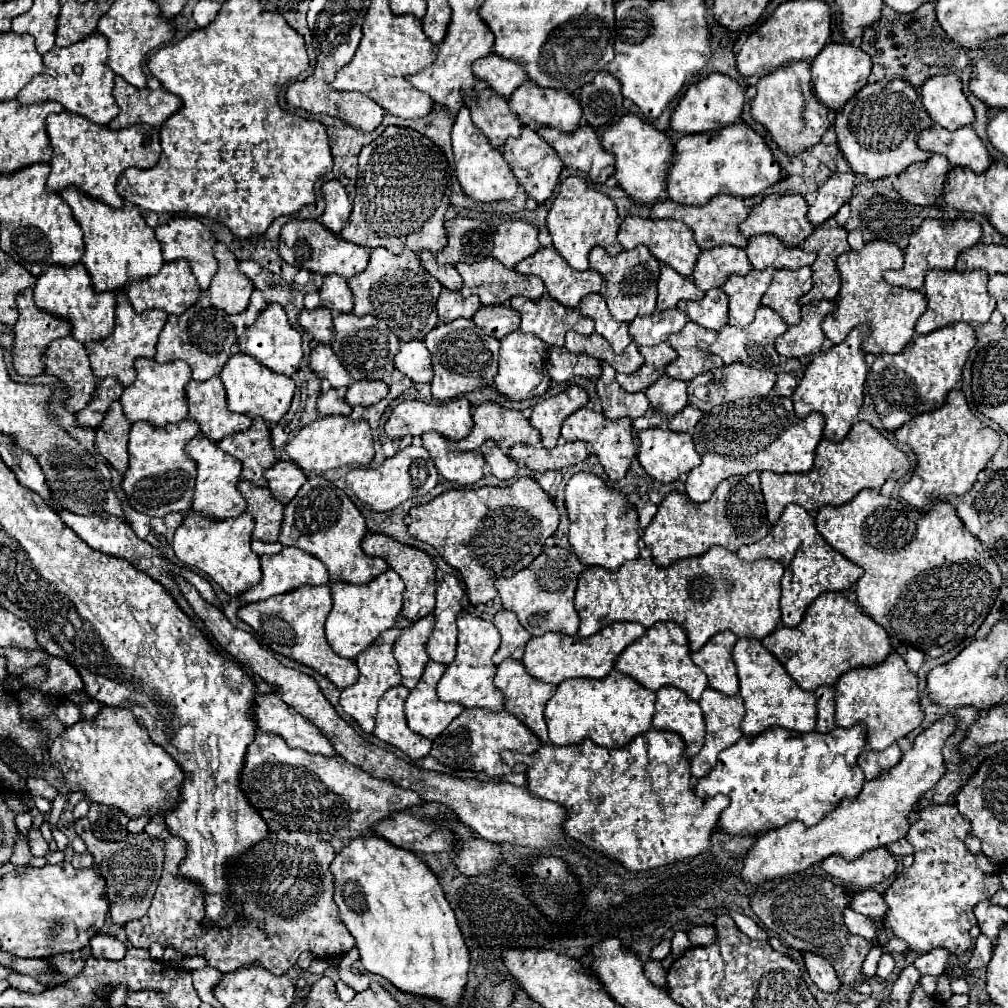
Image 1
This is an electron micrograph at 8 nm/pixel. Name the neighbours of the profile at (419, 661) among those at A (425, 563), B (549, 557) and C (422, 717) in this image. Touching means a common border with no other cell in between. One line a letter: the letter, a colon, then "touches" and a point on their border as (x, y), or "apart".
A: touches (421, 618)
B: apart
C: touches (421, 675)

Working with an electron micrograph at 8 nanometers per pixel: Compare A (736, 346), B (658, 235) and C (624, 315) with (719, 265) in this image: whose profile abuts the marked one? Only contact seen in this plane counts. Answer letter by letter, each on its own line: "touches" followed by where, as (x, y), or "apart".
A: apart
B: touches (695, 263)
C: apart

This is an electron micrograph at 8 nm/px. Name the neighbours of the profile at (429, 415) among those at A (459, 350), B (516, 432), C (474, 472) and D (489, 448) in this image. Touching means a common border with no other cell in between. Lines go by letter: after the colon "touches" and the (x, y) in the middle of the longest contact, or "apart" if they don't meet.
A: touches (449, 400)
B: touches (469, 430)
C: touches (439, 433)
D: apart

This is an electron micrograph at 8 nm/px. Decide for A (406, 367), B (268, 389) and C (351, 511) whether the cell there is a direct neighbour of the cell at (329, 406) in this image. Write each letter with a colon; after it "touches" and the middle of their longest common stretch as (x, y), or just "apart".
A: apart
B: apart
C: apart

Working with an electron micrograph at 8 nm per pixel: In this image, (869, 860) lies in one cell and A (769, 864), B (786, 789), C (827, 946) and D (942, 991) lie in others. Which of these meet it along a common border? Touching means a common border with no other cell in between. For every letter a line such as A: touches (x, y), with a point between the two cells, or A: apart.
A: touches (853, 858)
B: apart
C: touches (830, 876)
D: apart

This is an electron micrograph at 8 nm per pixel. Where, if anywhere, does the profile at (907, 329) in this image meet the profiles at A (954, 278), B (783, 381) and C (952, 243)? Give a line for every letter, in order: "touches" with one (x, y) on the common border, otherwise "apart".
A: touches (923, 312)
B: apart
C: touches (897, 270)

